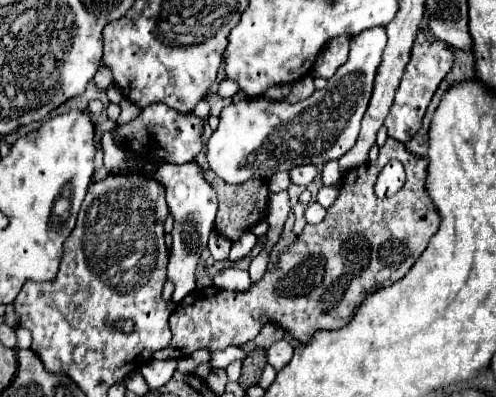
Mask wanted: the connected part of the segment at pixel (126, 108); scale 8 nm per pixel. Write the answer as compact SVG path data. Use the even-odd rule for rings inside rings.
M123 99L119 105L121 107L121 113L117 119L119 125L129 123L130 120L135 119L142 111L138 106L130 103L128 99Z

